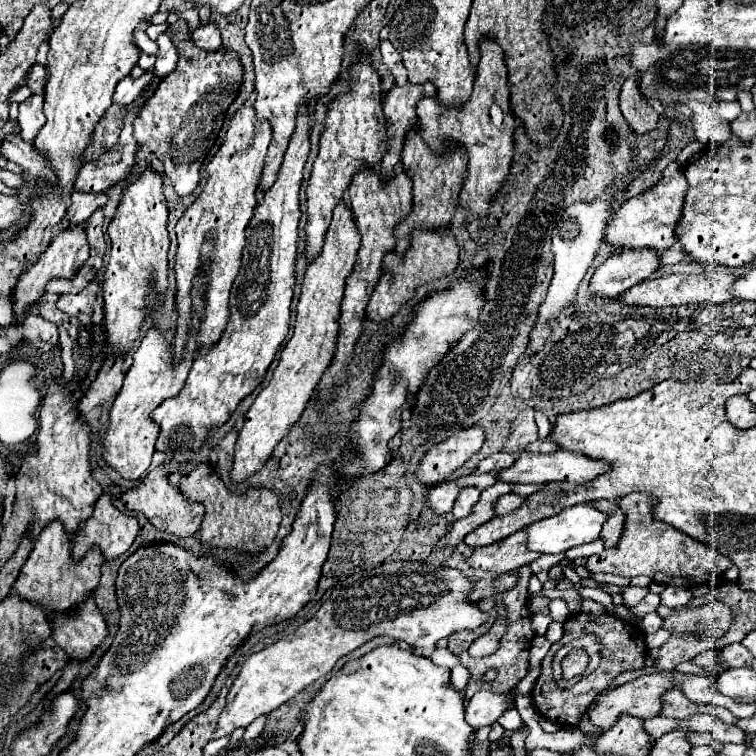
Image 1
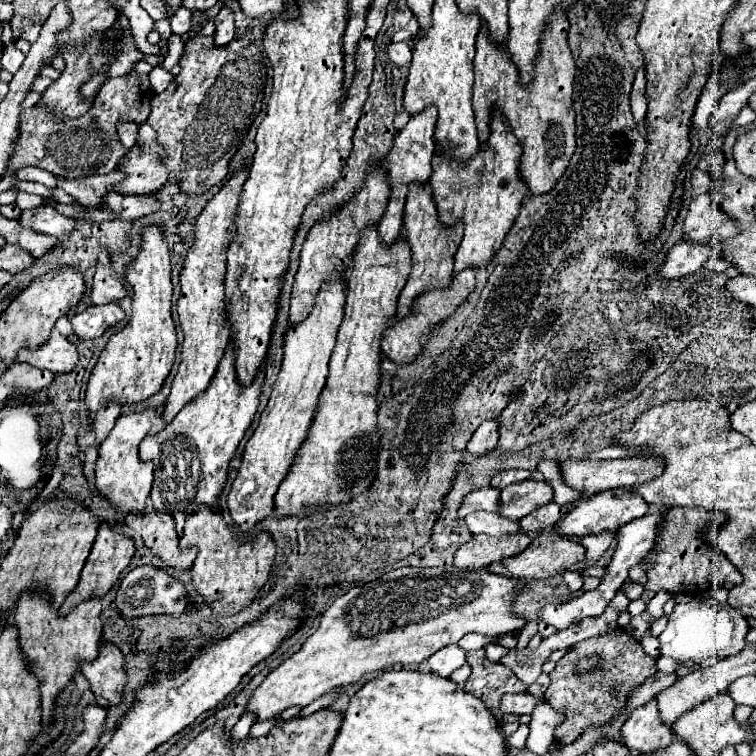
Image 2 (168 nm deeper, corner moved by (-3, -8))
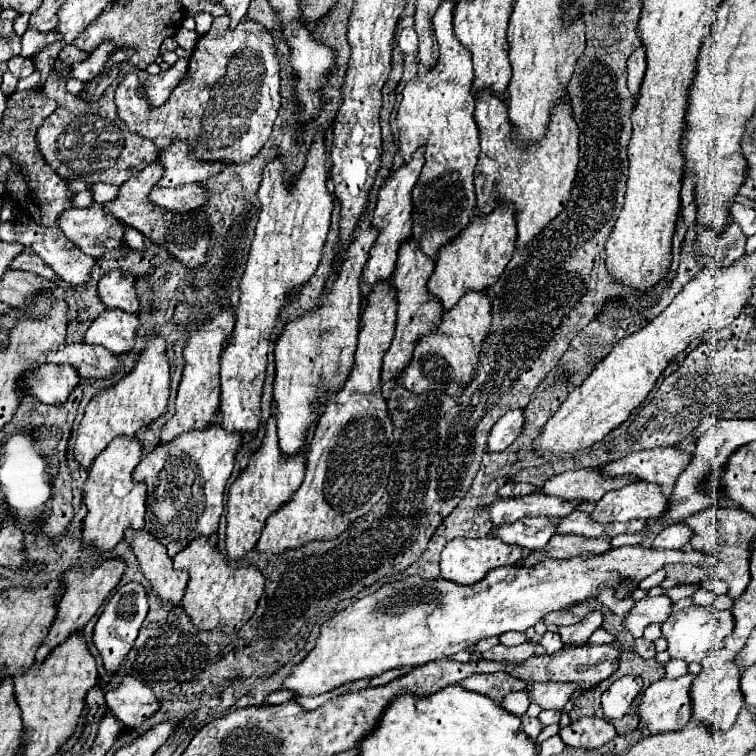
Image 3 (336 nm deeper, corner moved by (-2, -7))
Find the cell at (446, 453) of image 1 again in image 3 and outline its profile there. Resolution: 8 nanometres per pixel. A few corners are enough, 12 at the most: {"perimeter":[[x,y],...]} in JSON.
{"perimeter":[[510,410],[494,424],[488,452],[506,450],[522,434],[524,410]]}

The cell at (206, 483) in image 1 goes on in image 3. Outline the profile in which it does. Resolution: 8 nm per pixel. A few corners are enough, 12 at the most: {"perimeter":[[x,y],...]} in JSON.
{"perimeter":[[196,538],[174,558],[198,630],[238,632],[264,576]]}

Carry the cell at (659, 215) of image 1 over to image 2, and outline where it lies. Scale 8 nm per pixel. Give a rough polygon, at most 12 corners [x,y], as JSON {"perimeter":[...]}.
{"perimeter":[[713,195],[691,201],[683,241],[705,243],[717,231],[723,239],[737,225],[719,211]]}

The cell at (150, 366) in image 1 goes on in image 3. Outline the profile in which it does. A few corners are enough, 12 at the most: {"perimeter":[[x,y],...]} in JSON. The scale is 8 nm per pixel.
{"perimeter":[[114,438],[82,488],[82,546],[144,528],[140,442]]}

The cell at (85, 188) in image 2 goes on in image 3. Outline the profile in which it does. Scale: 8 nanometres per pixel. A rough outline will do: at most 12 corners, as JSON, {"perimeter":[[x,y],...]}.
{"perimeter":[[152,162],[106,208],[182,266],[206,262],[208,220],[152,204]]}

